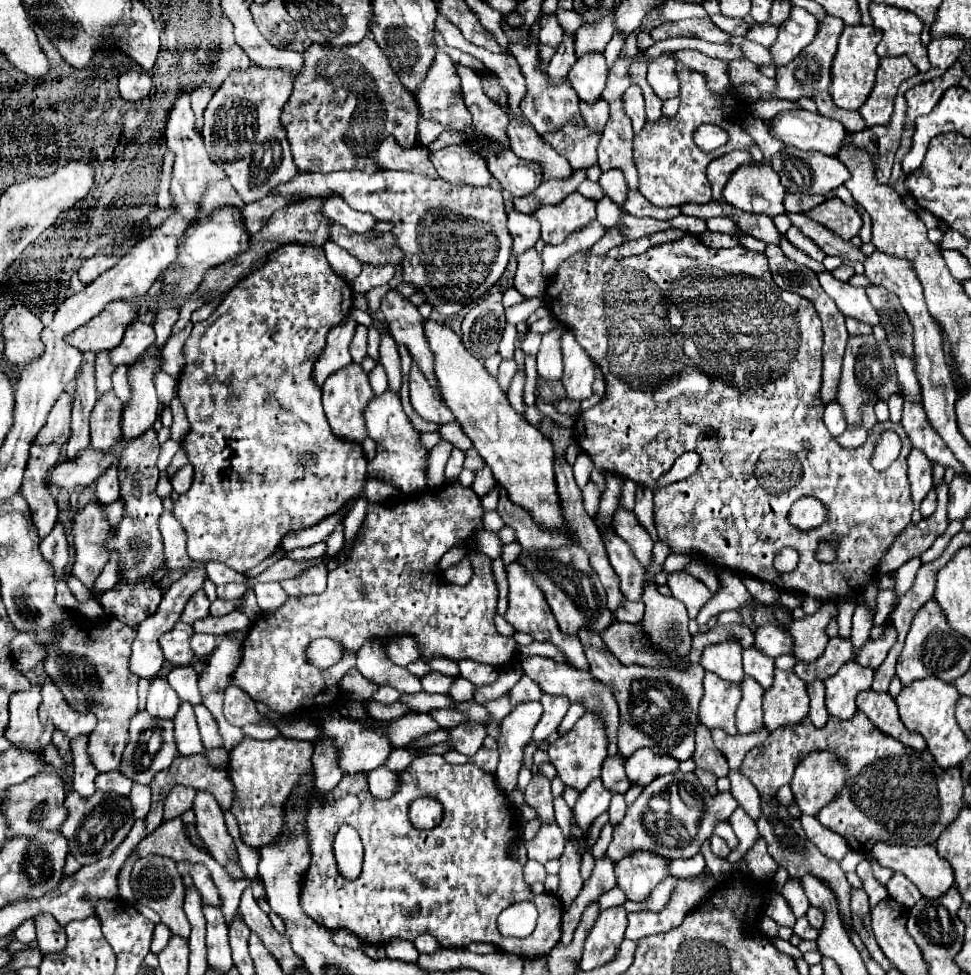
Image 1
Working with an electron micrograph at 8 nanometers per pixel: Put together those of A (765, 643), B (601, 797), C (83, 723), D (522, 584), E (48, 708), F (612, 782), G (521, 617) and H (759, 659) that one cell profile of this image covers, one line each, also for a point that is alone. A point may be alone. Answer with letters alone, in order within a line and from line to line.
A
B
C E
D G
F
H

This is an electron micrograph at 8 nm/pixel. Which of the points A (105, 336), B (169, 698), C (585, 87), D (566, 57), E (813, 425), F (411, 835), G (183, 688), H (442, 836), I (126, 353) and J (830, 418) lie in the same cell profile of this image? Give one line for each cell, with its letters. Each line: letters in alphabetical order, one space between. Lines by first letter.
A
B
C
D
E
F H
G
I
J

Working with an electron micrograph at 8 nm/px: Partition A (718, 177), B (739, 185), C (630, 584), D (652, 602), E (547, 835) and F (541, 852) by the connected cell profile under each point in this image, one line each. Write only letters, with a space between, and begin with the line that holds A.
A
B
C
D
E F

